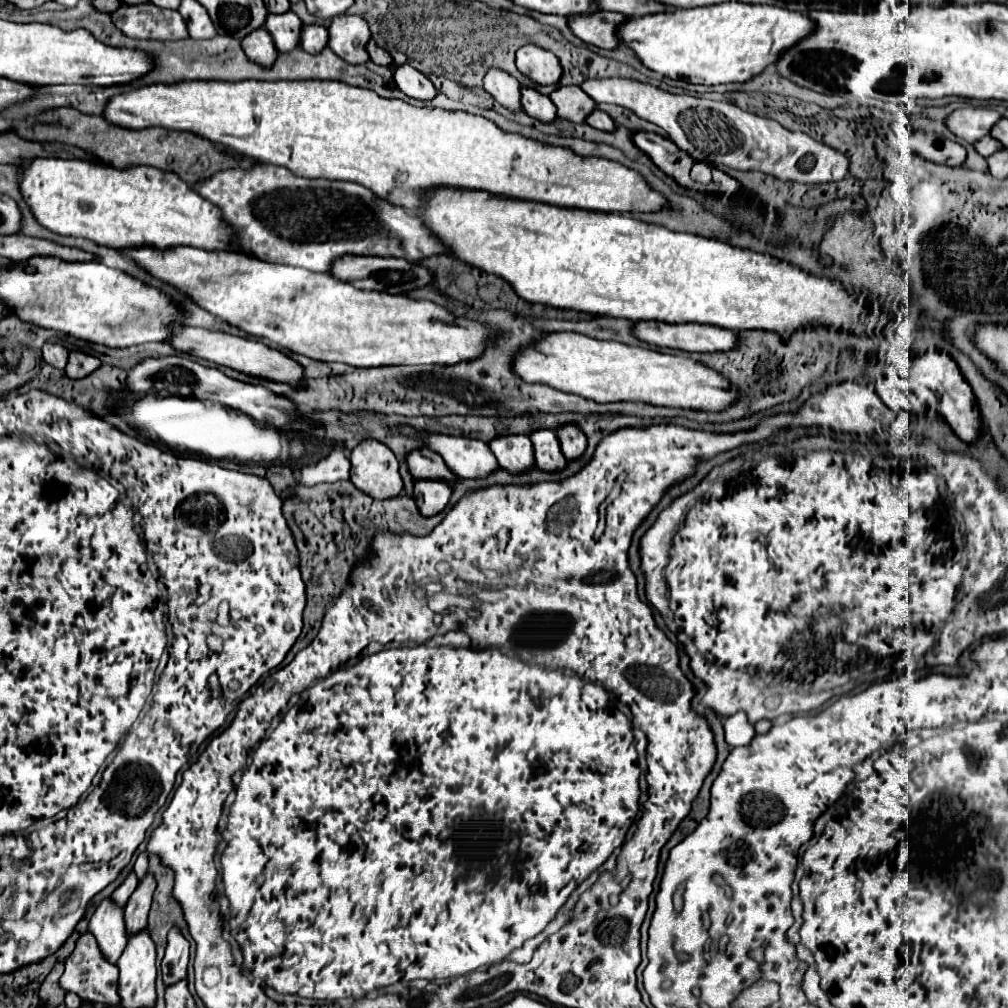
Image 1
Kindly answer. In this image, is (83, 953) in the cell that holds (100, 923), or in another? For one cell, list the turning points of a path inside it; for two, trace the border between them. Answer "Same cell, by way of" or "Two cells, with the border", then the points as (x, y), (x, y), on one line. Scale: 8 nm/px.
Two cells, with the border (89, 931), (95, 936), (95, 939), (97, 940), (97, 943), (99, 944), (99, 947), (101, 948), (103, 955), (111, 963), (116, 964)

